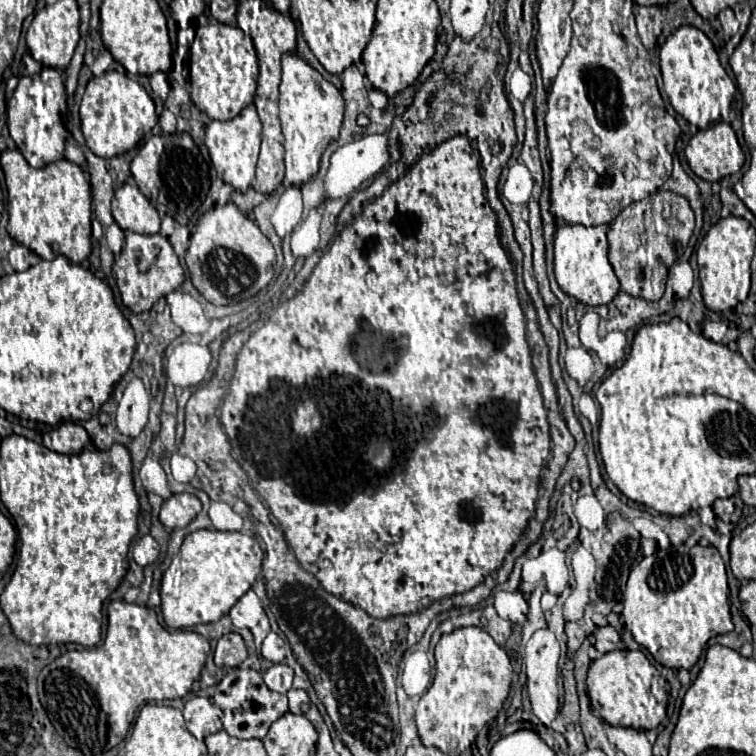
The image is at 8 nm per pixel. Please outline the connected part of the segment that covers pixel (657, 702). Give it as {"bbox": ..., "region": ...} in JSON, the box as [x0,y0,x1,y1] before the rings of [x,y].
{"bbox":[586,651,668,729],"region":[[[610,651],[600,659],[590,663],[586,677],[586,691],[592,703],[592,709],[614,727],[632,727],[632,729],[654,729],[666,717],[668,693],[666,681],[648,661],[642,651]]]}

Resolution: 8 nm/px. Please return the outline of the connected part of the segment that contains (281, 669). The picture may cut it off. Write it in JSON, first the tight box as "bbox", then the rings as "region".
{"bbox":[264,663,294,693],"region":[[[286,663],[272,665],[264,673],[264,683],[268,685],[268,689],[278,691],[278,693],[288,693],[292,687],[292,679],[294,679],[294,671]]]}

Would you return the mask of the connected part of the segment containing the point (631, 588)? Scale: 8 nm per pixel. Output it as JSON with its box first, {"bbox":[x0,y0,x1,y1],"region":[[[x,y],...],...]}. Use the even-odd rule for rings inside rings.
{"bbox":[622,545,734,669],"region":[[[694,545],[694,547],[670,547],[666,551],[658,551],[650,557],[644,557],[642,563],[632,569],[626,591],[622,597],[622,621],[624,627],[632,633],[634,641],[648,649],[650,655],[664,667],[670,669],[690,669],[702,655],[706,643],[722,633],[730,633],[734,629],[730,619],[730,601],[728,601],[728,581],[726,581],[726,565],[716,547]]]}

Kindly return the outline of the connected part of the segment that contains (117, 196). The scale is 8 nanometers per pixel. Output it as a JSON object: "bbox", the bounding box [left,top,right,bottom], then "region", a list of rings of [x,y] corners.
{"bbox":[112,185,160,235],"region":[[[122,185],[112,197],[112,217],[122,231],[152,235],[160,229],[160,217],[136,185]]]}

